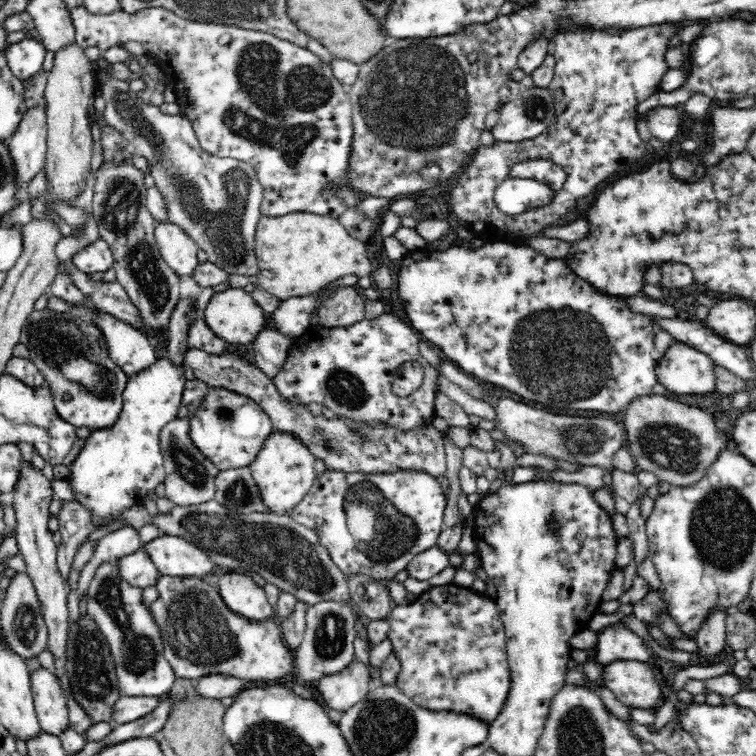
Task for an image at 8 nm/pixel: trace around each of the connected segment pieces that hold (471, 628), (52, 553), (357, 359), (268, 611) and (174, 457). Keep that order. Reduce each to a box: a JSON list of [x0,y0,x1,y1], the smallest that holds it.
[[387,582,511,725],[12,463,93,734],[272,313,439,431],[218,572,275,620],[159,417,219,506]]

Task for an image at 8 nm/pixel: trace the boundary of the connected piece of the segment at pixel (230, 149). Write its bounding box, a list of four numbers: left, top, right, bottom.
[68,6,365,219]

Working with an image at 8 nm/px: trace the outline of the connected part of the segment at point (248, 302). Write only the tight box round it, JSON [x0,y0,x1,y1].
[204,288,266,344]

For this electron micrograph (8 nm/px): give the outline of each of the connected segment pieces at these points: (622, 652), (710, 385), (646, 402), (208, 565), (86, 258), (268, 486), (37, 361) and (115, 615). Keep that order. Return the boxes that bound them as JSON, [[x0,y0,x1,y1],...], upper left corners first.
[[591,622,651,667],[657,341,715,394],[622,394,725,486],[140,534,214,578],[71,238,114,274],[249,430,317,514],[19,307,129,430],[87,561,177,698]]

